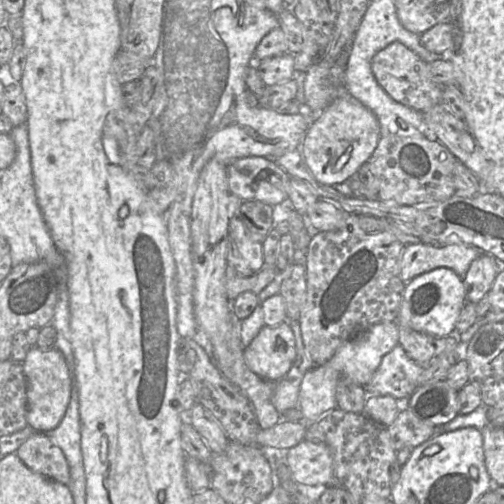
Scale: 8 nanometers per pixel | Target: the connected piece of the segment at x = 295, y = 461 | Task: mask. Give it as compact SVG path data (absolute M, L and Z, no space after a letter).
M303 440L285 452L285 462L297 485L335 483L332 452L323 443Z

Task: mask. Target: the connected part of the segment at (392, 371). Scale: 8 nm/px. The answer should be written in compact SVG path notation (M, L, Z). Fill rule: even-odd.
M396 345L382 358L365 389L369 395L390 395L404 404L419 387L418 378L424 369Z

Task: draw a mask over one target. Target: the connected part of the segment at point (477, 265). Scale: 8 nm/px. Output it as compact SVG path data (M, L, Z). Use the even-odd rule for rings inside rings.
M487 253L473 260L463 277L467 303L478 304L487 296L501 267L501 263Z

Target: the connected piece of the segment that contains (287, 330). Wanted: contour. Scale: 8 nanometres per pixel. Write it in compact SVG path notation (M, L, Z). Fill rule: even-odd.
M290 323L264 326L244 350L248 368L263 379L285 378L296 358L296 340Z

